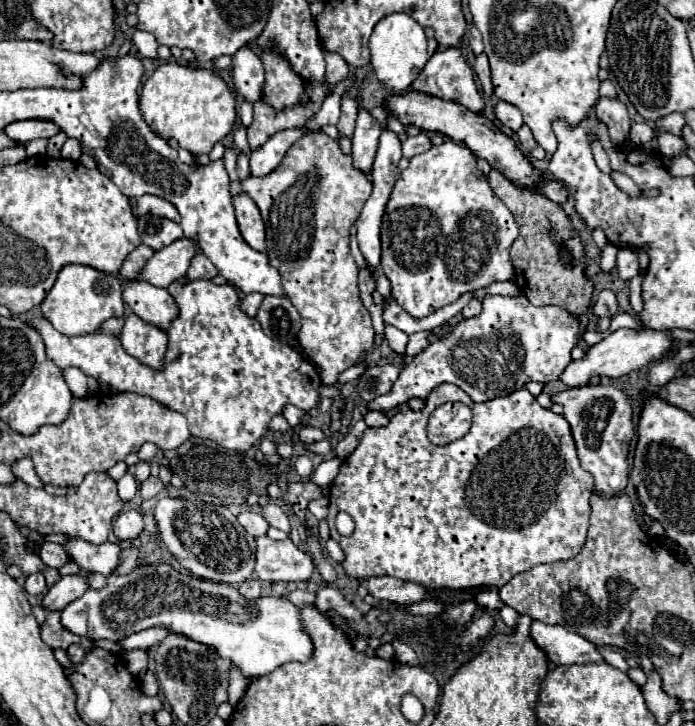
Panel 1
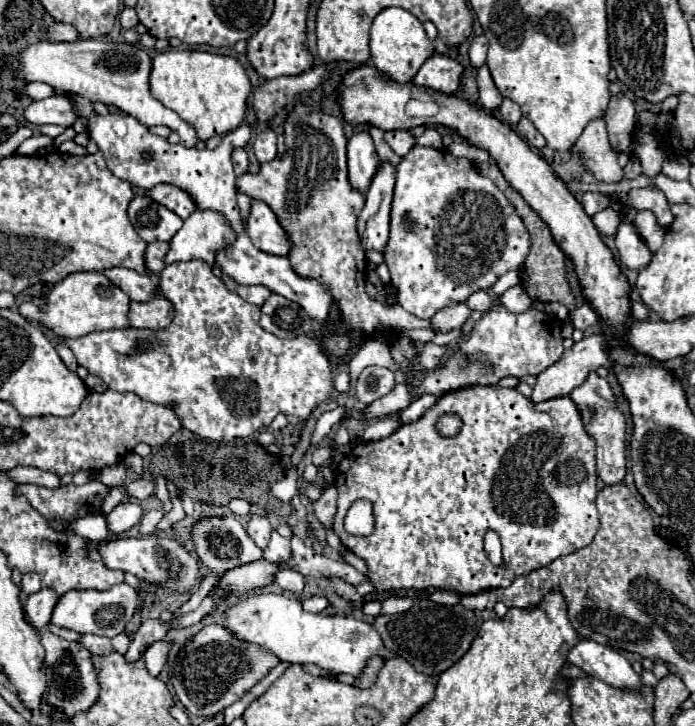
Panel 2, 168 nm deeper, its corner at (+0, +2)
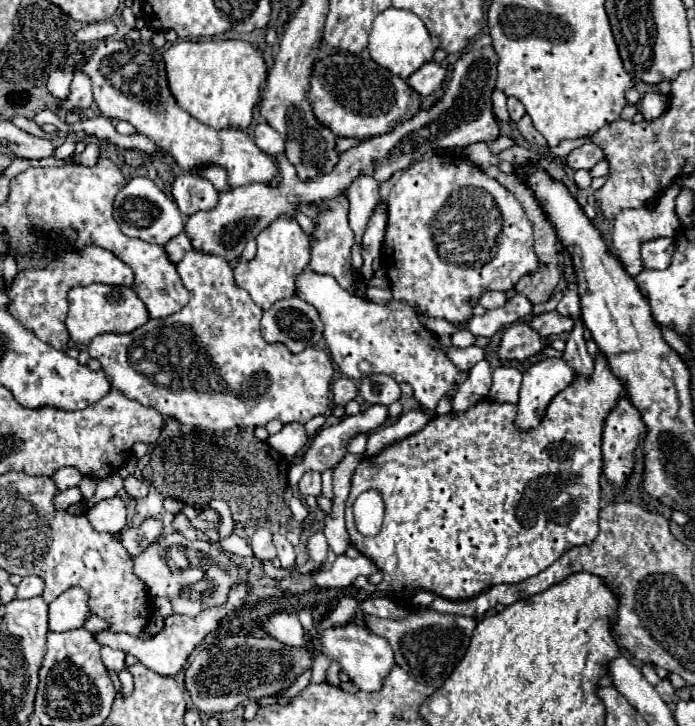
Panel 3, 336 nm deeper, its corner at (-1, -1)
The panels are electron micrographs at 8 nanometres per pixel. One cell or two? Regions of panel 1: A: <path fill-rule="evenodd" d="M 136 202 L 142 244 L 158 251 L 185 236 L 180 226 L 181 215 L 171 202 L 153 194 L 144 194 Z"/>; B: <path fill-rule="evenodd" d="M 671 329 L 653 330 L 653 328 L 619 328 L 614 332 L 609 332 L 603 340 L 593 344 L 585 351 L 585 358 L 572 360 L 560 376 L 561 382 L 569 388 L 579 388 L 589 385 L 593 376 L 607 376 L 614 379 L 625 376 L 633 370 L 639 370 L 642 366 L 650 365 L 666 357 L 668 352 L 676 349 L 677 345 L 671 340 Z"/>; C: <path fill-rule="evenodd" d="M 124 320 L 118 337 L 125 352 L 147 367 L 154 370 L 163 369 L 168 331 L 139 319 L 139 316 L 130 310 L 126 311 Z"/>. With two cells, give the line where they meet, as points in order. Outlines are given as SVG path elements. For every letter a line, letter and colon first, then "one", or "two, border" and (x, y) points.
A: two, border (138, 217), (144, 214), (161, 215), (179, 223)
B: one
C: one

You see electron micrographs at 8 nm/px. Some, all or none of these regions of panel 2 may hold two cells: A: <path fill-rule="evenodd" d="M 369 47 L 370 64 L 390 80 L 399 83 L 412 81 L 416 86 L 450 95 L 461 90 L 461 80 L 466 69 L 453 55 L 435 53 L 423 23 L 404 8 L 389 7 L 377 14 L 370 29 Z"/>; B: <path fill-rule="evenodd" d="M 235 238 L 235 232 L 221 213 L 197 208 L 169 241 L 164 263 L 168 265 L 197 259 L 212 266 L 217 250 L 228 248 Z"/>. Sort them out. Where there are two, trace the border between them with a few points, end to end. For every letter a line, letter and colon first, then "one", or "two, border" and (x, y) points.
A: two, border (434, 53), (420, 66), (412, 81)
B: one

